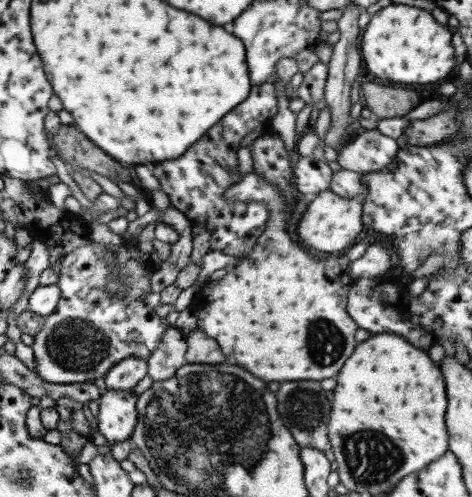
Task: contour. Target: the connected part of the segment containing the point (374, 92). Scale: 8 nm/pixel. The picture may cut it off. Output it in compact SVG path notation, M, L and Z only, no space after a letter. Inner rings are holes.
M360 83L363 102L376 120L397 118L422 102L421 96L410 89L392 88L376 83Z

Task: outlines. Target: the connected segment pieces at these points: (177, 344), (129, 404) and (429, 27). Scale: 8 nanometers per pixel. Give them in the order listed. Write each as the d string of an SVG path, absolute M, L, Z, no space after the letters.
M177 329L165 330L161 341L146 359L146 375L152 380L171 378L175 370L186 364L187 343Z
M109 390L98 400L96 429L101 436L109 444L130 438L137 420L134 392Z
M391 4L377 10L362 30L358 45L368 72L389 78L397 84L429 84L453 72L455 54L451 46L451 32L437 24L429 11L403 4Z

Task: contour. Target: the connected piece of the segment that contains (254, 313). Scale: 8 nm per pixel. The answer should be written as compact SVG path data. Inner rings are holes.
M253 169L230 186L224 196L229 200L239 201L243 197L250 201L263 202L270 214L251 254L241 258L241 262L238 261L231 272L227 269L221 280L214 281L209 288L203 308L195 312L196 328L219 344L225 362L235 364L265 382L331 378L333 374L337 374L343 360L351 354L355 346L353 332L358 328L345 312L348 290L353 282L348 273L349 261L345 253L317 260L291 241L285 231L285 222L281 220L286 216L286 198L277 187L260 177Z

